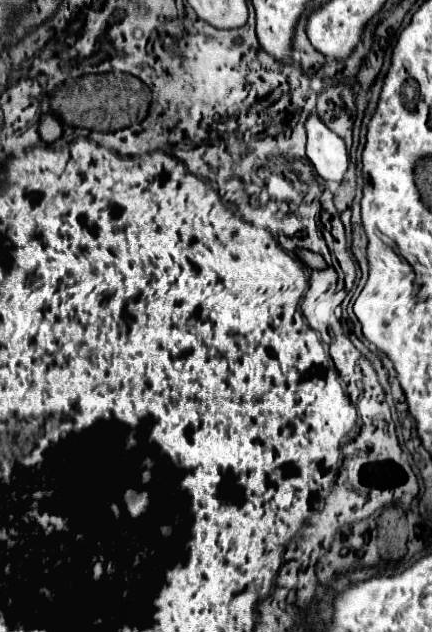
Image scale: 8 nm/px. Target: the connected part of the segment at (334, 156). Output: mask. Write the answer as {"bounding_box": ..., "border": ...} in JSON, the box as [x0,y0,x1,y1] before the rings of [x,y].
{"bounding_box":[307,113,349,183],"border":[[[315,113],[307,119],[307,159],[313,163],[319,177],[333,183],[343,179],[349,163],[345,141],[327,129]]]}

